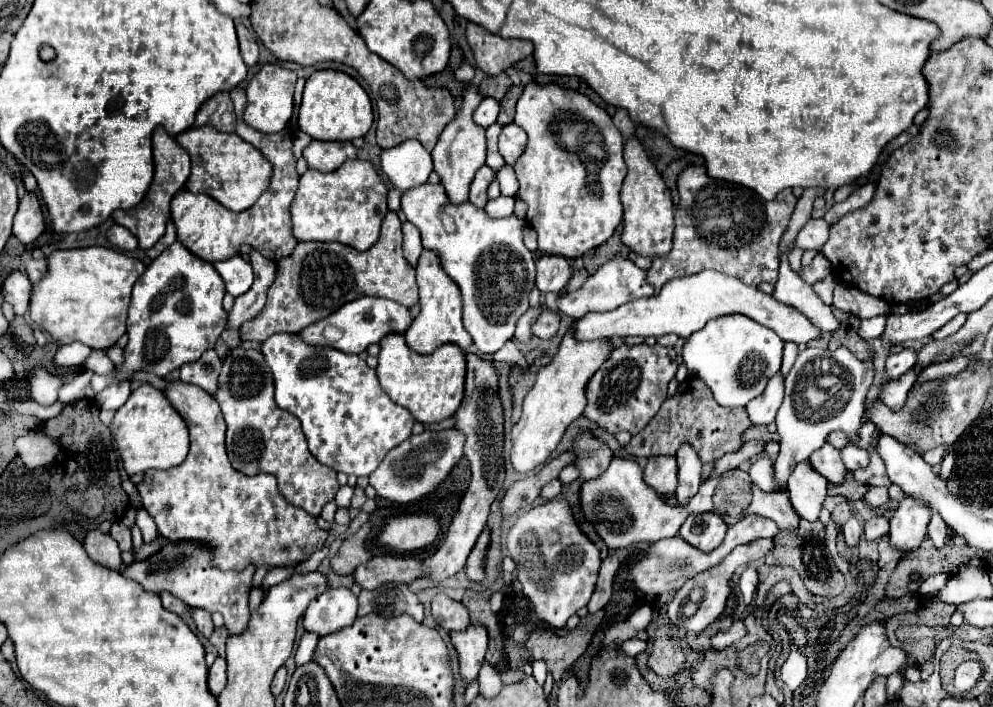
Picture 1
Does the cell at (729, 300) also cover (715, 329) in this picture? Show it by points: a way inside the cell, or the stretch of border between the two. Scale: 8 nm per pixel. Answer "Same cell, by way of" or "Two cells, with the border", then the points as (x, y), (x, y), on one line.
Two cells, with the border (687, 339), (691, 338), (693, 333), (703, 329), (711, 319), (716, 319), (723, 315), (741, 314), (772, 329), (772, 332), (777, 333), (784, 342)

